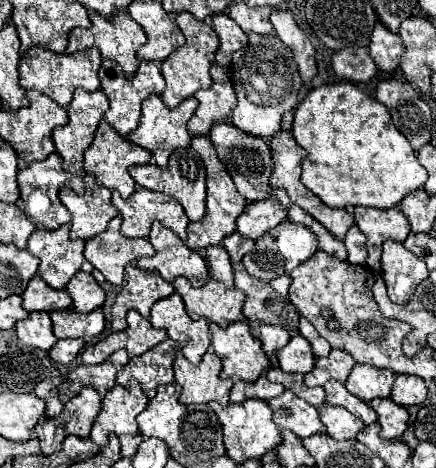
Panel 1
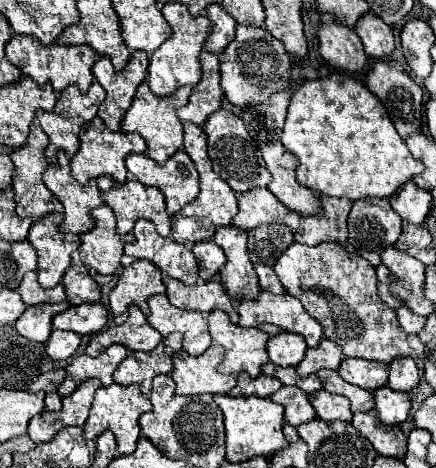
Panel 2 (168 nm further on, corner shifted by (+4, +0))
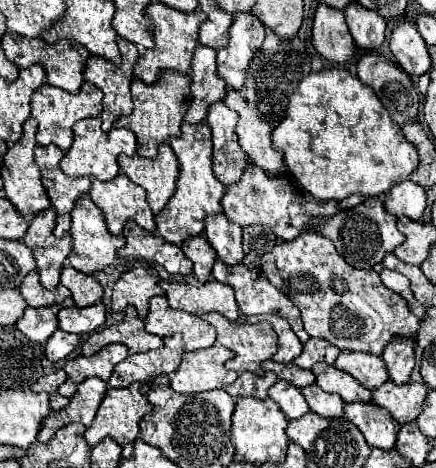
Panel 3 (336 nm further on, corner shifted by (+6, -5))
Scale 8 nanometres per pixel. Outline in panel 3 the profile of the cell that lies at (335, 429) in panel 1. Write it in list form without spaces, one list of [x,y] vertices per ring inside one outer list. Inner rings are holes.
[[[316,383],[306,387],[306,389],[300,389],[300,391],[306,397],[306,403],[310,405],[310,411],[314,411],[316,415],[328,417],[328,419],[336,419],[336,417],[344,415],[344,401],[342,401],[342,397],[318,389]]]

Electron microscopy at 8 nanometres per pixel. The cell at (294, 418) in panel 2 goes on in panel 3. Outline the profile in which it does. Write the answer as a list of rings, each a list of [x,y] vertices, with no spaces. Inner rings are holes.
[[[276,381],[276,385],[268,391],[268,395],[282,407],[288,419],[298,419],[310,411],[300,389],[290,385],[288,381]]]

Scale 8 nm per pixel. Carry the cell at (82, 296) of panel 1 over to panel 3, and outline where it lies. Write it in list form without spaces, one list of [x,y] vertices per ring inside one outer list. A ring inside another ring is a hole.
[[[66,265],[60,271],[60,283],[70,289],[72,299],[78,307],[88,307],[88,305],[94,305],[102,299],[102,287],[96,281],[96,277],[84,275],[70,265]]]

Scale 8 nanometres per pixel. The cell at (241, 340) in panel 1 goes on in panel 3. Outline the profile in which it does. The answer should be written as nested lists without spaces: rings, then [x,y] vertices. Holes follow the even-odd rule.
[[[208,313],[206,321],[214,325],[218,333],[218,343],[234,351],[234,359],[226,363],[228,369],[234,369],[238,373],[242,371],[254,371],[262,373],[260,363],[266,359],[272,359],[276,351],[276,337],[270,325],[266,323],[238,323],[228,321],[220,313]]]

